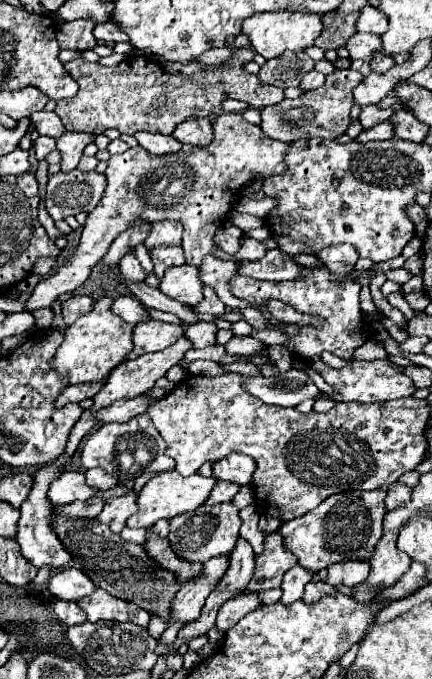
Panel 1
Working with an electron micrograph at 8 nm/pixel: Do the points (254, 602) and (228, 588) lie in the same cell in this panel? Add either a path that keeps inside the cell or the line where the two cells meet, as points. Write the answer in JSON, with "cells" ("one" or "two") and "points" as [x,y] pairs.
{"cells":"two","points":[[215,625],[220,606],[222,606],[224,602],[227,602],[228,600],[231,600],[232,598],[239,596],[241,593],[247,592]]}

